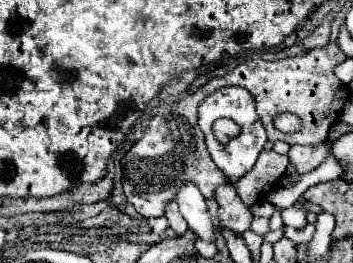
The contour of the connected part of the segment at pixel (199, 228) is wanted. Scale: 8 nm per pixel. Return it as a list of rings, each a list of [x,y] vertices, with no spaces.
[[[184,183],[180,187],[180,193],[176,197],[176,203],[180,207],[182,217],[186,219],[190,231],[208,243],[216,241],[216,225],[212,223],[212,215],[208,213],[206,207],[206,199],[204,195],[198,191],[198,187],[194,187],[194,183]]]

